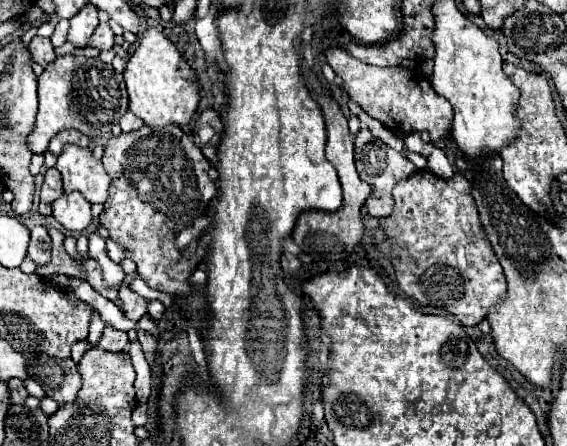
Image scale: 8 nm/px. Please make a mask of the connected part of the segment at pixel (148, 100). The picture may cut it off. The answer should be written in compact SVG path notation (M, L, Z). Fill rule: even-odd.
M148 27L140 35L140 43L126 63L124 81L128 89L130 111L150 127L164 127L172 123L186 125L200 101L194 71L182 59L174 43L156 27Z

